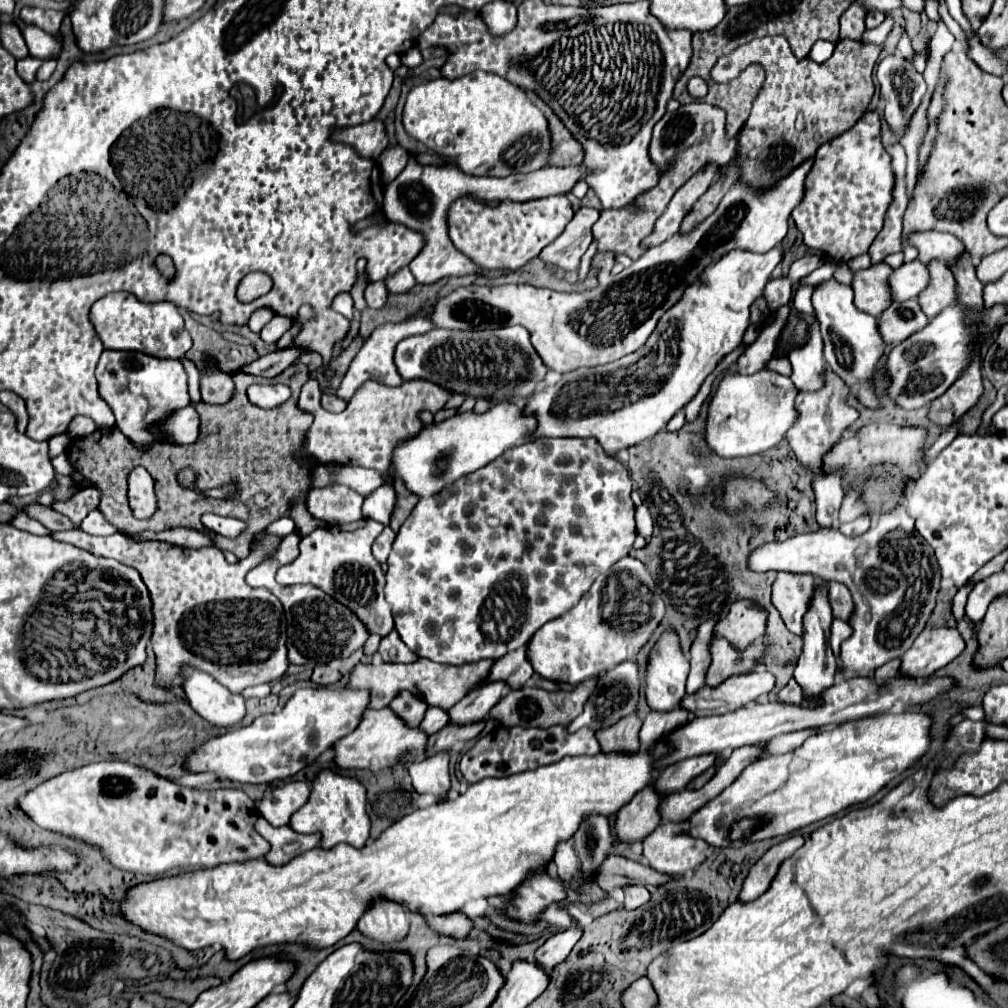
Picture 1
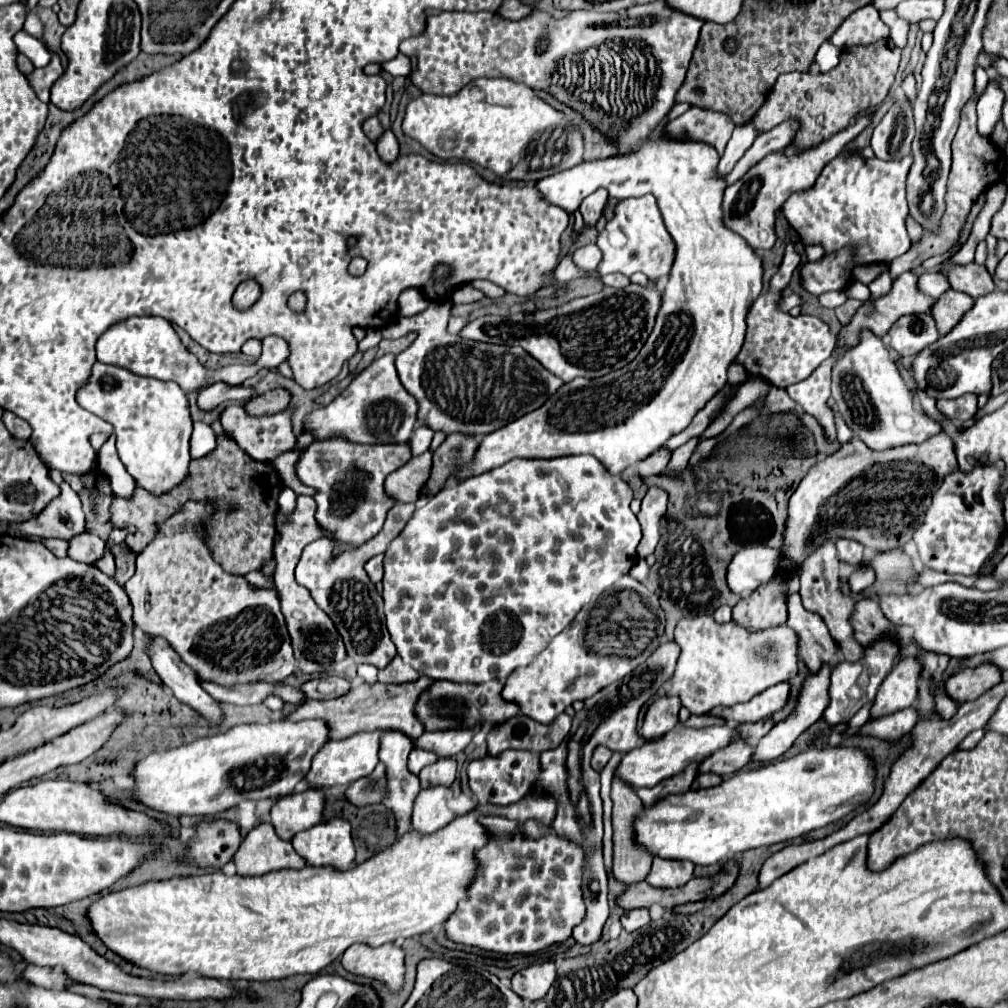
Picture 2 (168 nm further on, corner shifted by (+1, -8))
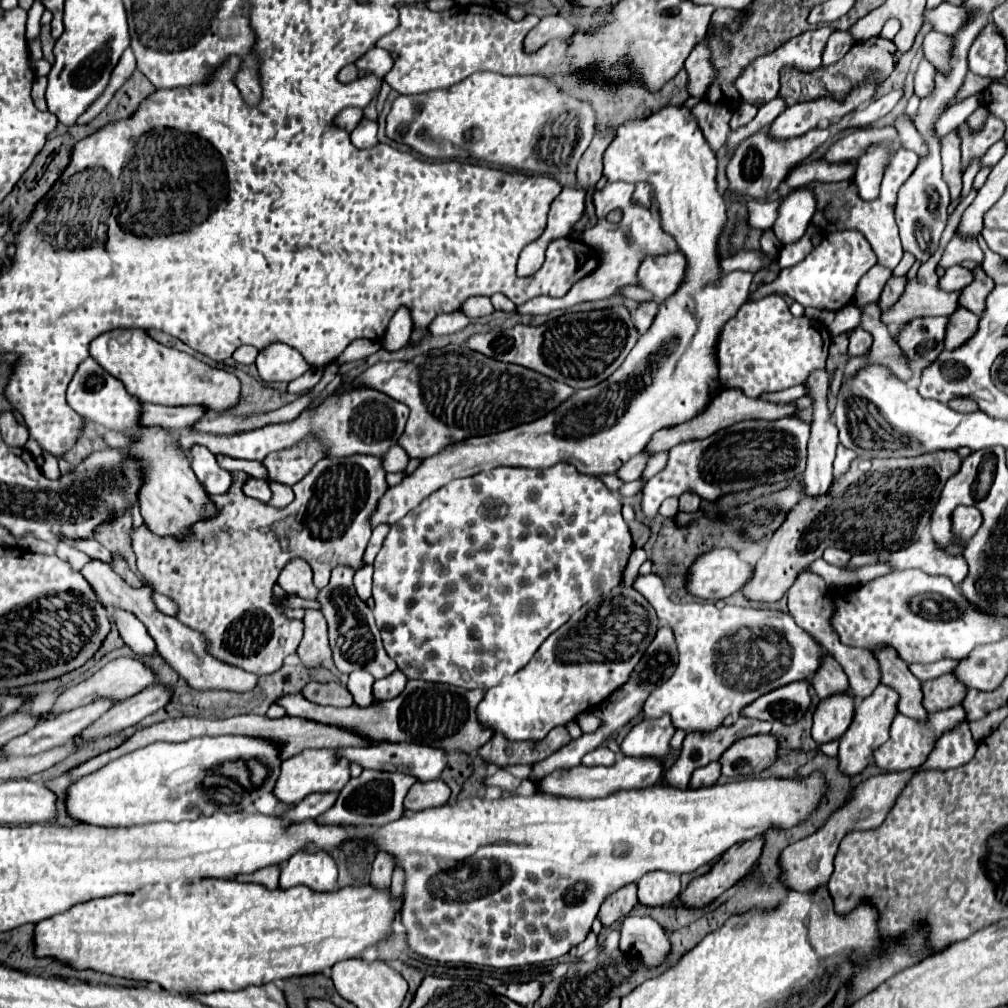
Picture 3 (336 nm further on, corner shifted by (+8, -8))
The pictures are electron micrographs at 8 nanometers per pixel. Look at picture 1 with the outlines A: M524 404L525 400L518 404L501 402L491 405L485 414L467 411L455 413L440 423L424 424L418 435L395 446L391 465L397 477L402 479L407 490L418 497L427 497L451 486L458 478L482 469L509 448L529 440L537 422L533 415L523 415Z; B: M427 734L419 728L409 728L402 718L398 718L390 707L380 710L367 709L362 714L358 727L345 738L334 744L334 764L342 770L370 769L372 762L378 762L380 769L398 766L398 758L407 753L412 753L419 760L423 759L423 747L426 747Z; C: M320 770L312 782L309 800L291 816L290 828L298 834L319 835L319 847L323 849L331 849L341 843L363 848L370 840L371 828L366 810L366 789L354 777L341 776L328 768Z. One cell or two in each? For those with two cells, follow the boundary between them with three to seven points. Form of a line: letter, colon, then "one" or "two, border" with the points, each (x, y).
A: one
B: one
C: one

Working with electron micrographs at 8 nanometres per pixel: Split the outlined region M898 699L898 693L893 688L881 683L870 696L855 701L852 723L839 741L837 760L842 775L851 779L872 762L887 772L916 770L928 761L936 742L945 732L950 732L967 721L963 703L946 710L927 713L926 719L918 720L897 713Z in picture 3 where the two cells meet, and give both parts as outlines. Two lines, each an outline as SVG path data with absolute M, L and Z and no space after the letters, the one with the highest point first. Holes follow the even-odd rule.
M881 683L870 696L855 701L852 723L839 741L837 760L838 769L842 775L851 779L863 772L872 763L874 751L889 739L891 722L897 713L898 699L898 693L893 688Z
M963 703L946 710L927 713L927 718L922 720L896 713L893 722L891 722L889 739L874 751L872 762L887 772L916 770L928 761L930 753L932 753L939 738L945 732L954 730L965 721L967 721L967 717Z

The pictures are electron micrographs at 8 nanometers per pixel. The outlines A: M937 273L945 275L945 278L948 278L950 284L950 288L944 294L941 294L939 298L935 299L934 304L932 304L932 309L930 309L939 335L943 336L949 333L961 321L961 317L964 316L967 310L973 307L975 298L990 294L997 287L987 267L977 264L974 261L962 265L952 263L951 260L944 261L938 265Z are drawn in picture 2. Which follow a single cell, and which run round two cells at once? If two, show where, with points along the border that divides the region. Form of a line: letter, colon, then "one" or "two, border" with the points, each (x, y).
A: two, border (950, 287), (965, 292), (974, 298)

